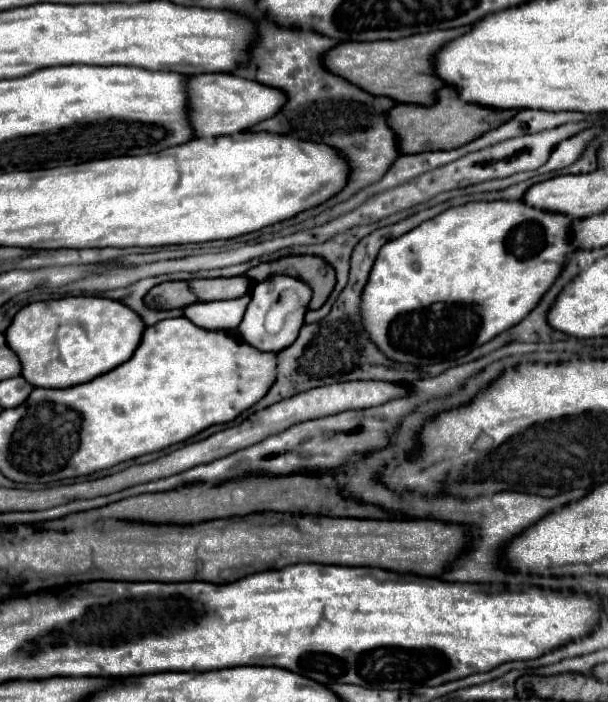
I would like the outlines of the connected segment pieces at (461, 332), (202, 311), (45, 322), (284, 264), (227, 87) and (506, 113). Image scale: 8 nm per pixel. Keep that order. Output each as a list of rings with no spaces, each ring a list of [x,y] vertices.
[[[522,201],[468,203],[468,205],[446,209],[444,213],[436,215],[434,219],[424,221],[422,225],[418,225],[414,231],[406,233],[404,237],[388,241],[380,249],[380,253],[378,253],[378,257],[374,261],[374,267],[372,267],[372,271],[368,275],[368,283],[366,283],[366,287],[362,291],[362,297],[360,297],[360,317],[362,317],[364,331],[368,333],[370,341],[384,353],[384,357],[388,357],[392,361],[398,361],[398,363],[410,363],[414,367],[424,367],[424,365],[434,365],[434,363],[440,363],[440,361],[450,361],[450,359],[464,357],[474,347],[480,347],[484,343],[488,343],[490,339],[494,339],[502,331],[506,331],[512,325],[520,323],[534,309],[534,305],[550,289],[550,285],[558,277],[560,269],[564,267],[566,255],[572,251],[572,247],[568,247],[568,237],[566,237],[568,227],[572,227],[572,223],[574,223],[572,217],[566,217],[566,215],[560,215],[560,213],[538,211],[534,207],[528,207]]]
[[[250,295],[234,301],[194,303],[184,309],[184,317],[206,331],[232,331],[240,325],[240,319],[250,303]]]
[[[64,297],[58,301],[30,303],[16,313],[10,327],[6,329],[6,343],[12,347],[22,365],[22,377],[34,387],[68,389],[72,385],[82,385],[92,377],[104,375],[128,361],[140,343],[144,323],[140,317],[120,301],[104,297]]]
[[[290,255],[290,257],[282,257],[278,261],[260,263],[244,273],[244,277],[248,277],[252,283],[262,283],[274,275],[288,275],[288,277],[302,279],[312,289],[312,299],[308,303],[308,309],[318,309],[328,299],[328,295],[336,283],[332,267],[328,267],[328,263],[324,263],[324,259],[308,257],[308,255],[304,255],[304,257]]]
[[[230,73],[192,75],[188,83],[188,95],[190,95],[192,127],[196,127],[196,137],[232,135],[236,131],[246,131],[258,125],[260,121],[276,115],[286,101],[284,91]]]
[[[444,87],[438,95],[438,103],[424,107],[414,103],[398,103],[388,115],[390,115],[390,127],[398,135],[400,151],[406,153],[422,153],[422,151],[442,151],[442,149],[456,149],[462,147],[486,131],[492,131],[500,125],[504,125],[508,119],[512,119],[520,109],[496,109],[496,107],[484,107],[478,103],[464,101],[454,87]]]

